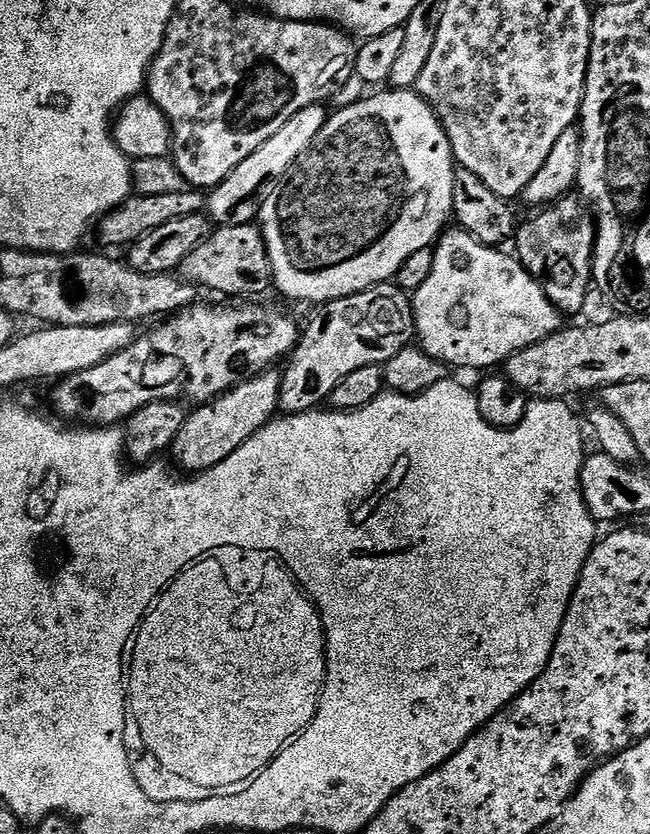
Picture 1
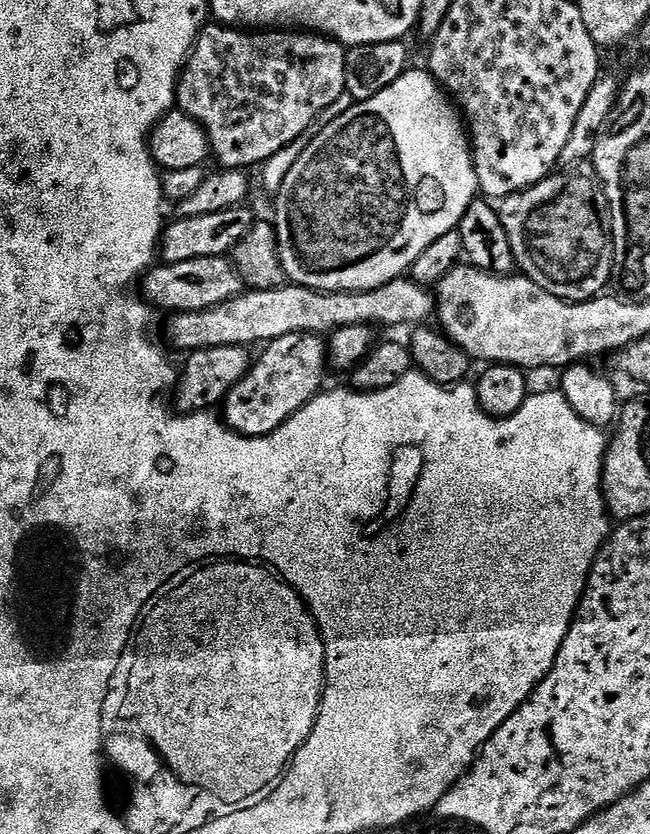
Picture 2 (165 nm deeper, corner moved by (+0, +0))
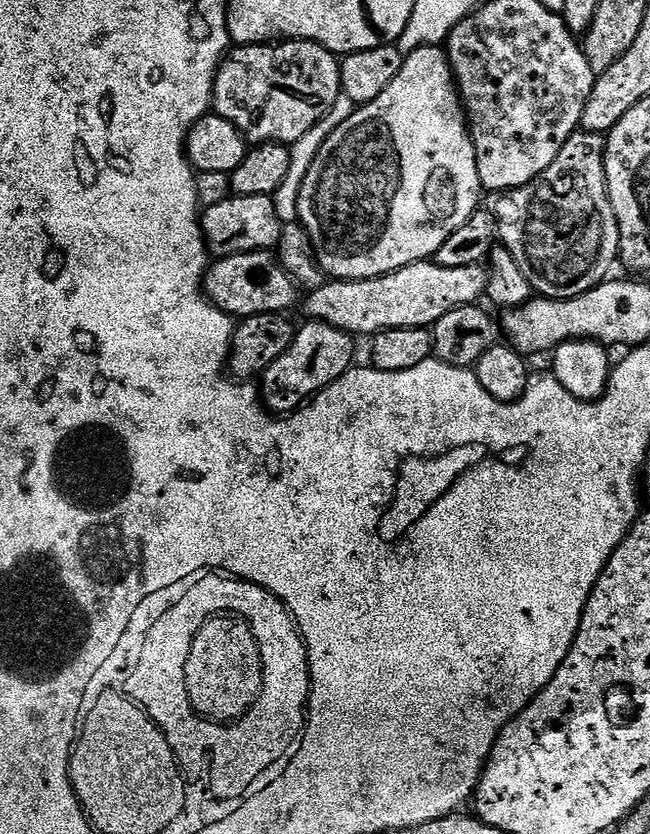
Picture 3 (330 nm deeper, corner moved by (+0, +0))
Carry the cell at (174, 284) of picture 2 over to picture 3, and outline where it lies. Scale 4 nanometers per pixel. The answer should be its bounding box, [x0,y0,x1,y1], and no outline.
[206,250,298,318]

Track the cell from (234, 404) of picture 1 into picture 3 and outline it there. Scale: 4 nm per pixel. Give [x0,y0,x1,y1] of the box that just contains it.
[262,322,357,414]

